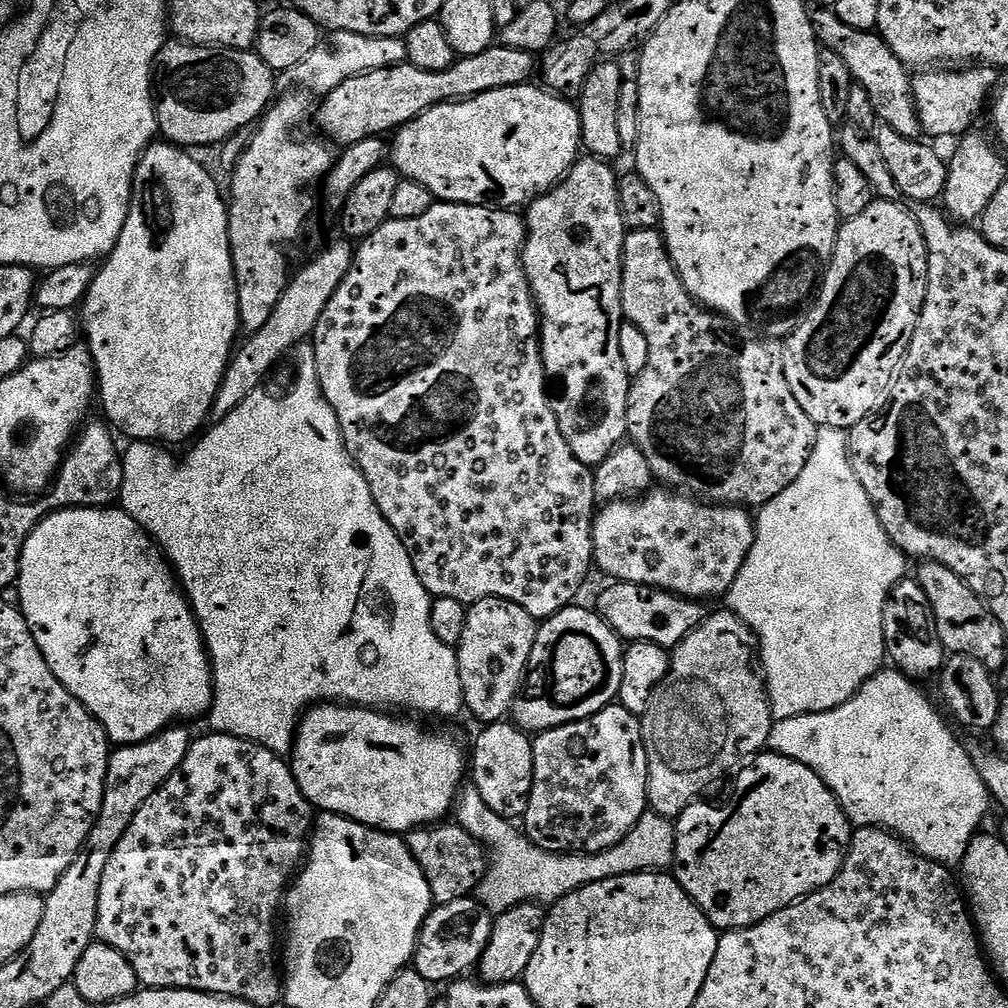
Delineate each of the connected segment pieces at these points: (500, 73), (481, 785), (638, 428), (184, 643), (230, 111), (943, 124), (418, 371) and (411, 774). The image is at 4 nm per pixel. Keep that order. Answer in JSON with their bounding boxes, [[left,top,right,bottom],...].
[[316,46,538,146],[470,722,534,822],[622,228,818,510],[19,507,212,745],[154,38,278,150],[912,66,998,137],[310,202,598,622],[290,702,466,834]]

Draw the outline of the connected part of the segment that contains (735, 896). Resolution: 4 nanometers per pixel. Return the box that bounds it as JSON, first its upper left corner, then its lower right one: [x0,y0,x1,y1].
[674,750,854,930]

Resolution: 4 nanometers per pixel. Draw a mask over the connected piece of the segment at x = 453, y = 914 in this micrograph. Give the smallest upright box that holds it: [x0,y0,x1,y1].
[414,898,493,986]

